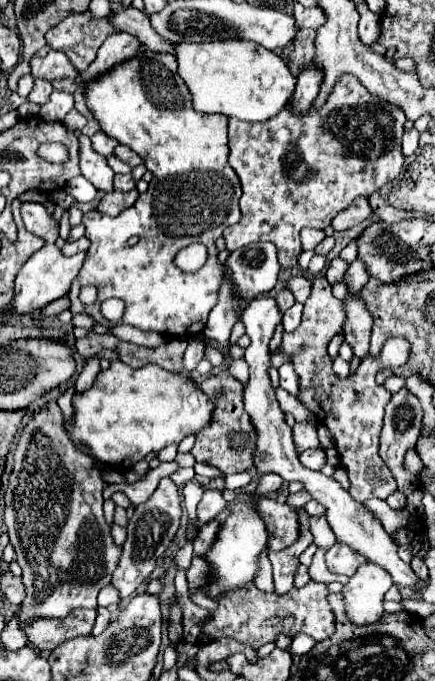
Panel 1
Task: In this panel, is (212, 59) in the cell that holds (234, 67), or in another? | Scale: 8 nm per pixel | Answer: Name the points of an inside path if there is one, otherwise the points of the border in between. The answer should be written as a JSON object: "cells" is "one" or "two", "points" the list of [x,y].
{"cells":"one","points":[[222,64]]}

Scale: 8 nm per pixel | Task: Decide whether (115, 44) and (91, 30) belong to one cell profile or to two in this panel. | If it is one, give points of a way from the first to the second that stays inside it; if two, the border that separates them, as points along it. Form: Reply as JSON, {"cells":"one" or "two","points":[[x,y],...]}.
{"cells":"two","points":[[80,73],[84,72],[95,61],[97,52],[103,45],[103,42],[116,31]]}

